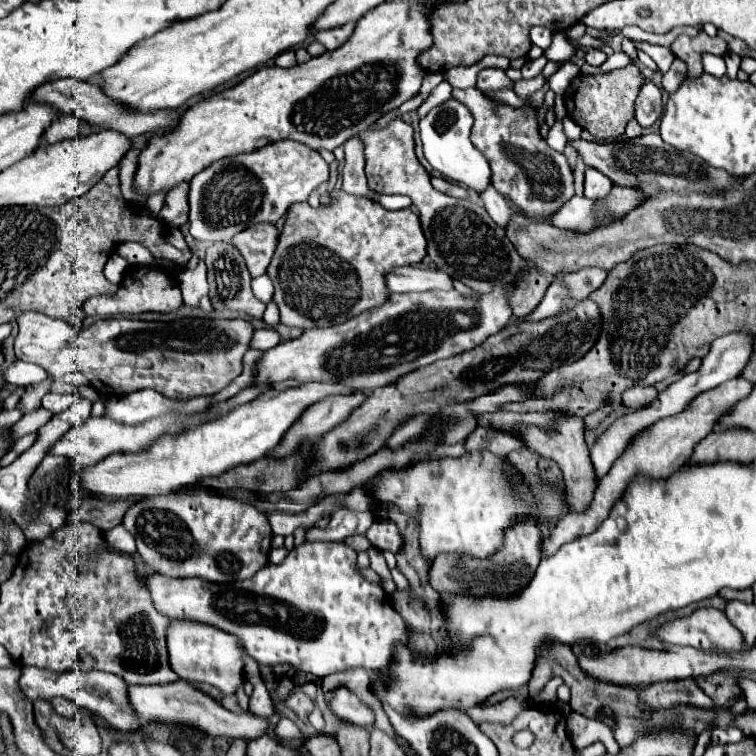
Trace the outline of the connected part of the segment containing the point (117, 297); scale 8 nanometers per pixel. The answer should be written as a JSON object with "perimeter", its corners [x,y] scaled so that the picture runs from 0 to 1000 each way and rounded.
{"perimeter":[[[171,353],[165,358],[165,366],[157,377],[157,385],[144,393],[123,393],[110,402],[114,417],[131,417],[131,419],[149,419],[149,417],[181,417],[192,411],[210,411],[210,414],[226,414],[234,411],[242,401],[239,382],[234,372],[218,361],[213,353]]]}

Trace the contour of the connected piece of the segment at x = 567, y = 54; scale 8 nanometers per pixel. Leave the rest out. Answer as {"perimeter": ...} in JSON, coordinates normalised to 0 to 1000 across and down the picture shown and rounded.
{"perimeter":[[[747,41],[734,42],[728,62],[720,67],[718,73],[725,81],[746,82],[761,71],[761,63],[750,54]]]}

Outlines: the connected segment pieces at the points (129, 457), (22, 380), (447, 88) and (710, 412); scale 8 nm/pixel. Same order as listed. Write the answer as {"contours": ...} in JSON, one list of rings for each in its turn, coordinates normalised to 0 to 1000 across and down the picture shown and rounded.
{"contours":[[[[398,507],[393,512],[366,517],[356,515],[345,525],[332,533],[316,536],[303,544],[290,557],[271,560],[253,573],[237,578],[213,578],[200,594],[187,599],[149,599],[128,615],[110,620],[107,634],[110,644],[123,649],[131,660],[152,663],[171,655],[224,655],[239,647],[242,642],[253,642],[269,636],[271,631],[287,631],[300,620],[321,612],[332,612],[356,599],[369,581],[380,573],[380,567],[401,549],[401,544],[438,522],[464,522],[478,515],[443,509],[443,507]]],[[[20,475],[7,491],[4,491],[4,501],[9,509],[41,509],[41,507],[52,507],[62,499],[60,488],[49,485],[49,483],[38,483],[30,480],[25,475]]],[[[586,107],[570,126],[567,126],[567,131],[552,144],[552,149],[554,149],[554,155],[560,155],[562,152],[562,144],[567,142],[567,139],[578,139],[581,134],[591,134],[597,128],[597,112],[591,110],[591,107]]],[[[983,499],[967,501],[956,509],[938,515],[935,520],[927,520],[925,525],[919,525],[919,530],[914,530],[903,546],[872,554],[869,560],[856,565],[853,573],[832,589],[832,594],[811,612],[808,623],[792,636],[784,665],[779,668],[779,673],[774,679],[753,679],[753,681],[742,684],[737,700],[729,702],[726,713],[718,713],[718,721],[716,721],[718,731],[731,734],[745,718],[753,718],[769,708],[784,705],[798,692],[798,687],[806,681],[811,665],[824,655],[829,639],[840,631],[840,626],[851,626],[851,628],[864,631],[864,634],[882,634],[896,620],[901,620],[906,612],[911,612],[919,589],[925,583],[930,583],[930,578],[935,578],[948,565],[951,554],[956,549],[962,549],[972,533],[978,533],[980,528],[985,528],[993,520],[993,512],[999,512],[999,507],[993,507]]]]}

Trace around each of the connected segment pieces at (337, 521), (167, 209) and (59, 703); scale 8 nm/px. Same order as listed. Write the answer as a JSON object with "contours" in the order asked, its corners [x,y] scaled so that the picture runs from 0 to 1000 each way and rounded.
{"contours":[[[[448,673],[438,681],[433,700],[409,700],[406,716],[456,716],[464,708],[483,708],[488,692],[491,684],[485,679]]],[[[250,239],[242,242],[242,245],[234,245],[224,255],[221,269],[216,271],[216,276],[210,279],[210,290],[224,300],[237,303],[247,295],[247,276],[250,276],[250,271],[247,271],[247,245],[250,245]]],[[[73,922],[73,925],[67,925],[67,933],[70,933],[70,938],[73,938],[78,946],[83,946],[83,948],[94,948],[94,951],[102,948],[102,935],[99,935],[99,930],[94,930],[91,925]]]]}

